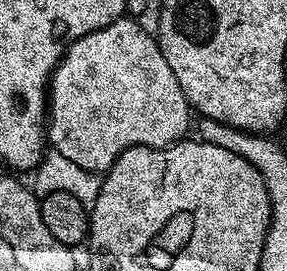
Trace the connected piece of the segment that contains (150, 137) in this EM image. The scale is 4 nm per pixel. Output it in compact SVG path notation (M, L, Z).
M121 17L110 25L74 41L52 73L46 112L46 139L51 150L82 165L93 173L108 172L114 160L131 147L169 147L189 134L190 108L174 77L174 69L166 65L159 42L132 17Z

